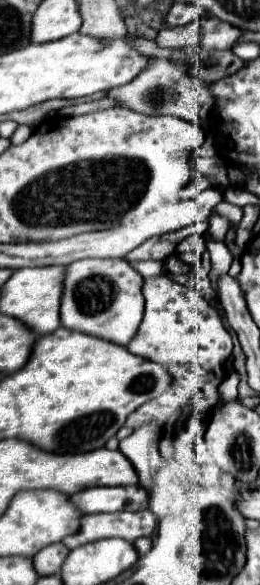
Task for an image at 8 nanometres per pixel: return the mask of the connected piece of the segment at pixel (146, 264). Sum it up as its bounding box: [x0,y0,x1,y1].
[131,261,163,277]

